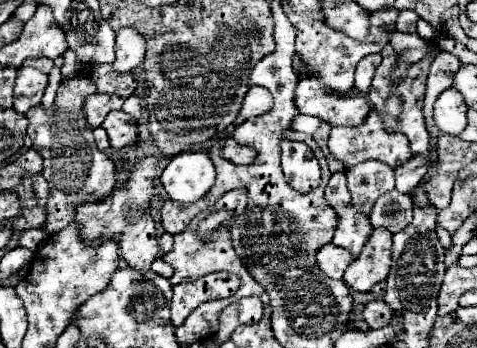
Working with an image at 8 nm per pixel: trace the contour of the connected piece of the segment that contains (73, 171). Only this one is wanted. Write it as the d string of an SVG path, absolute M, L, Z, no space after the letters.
M81 71L85 77L73 77L69 83L61 83L57 89L55 103L51 107L37 105L29 109L29 137L33 141L33 149L37 149L43 157L43 175L49 183L49 199L47 199L47 233L59 233L67 227L75 215L75 207L83 203L101 201L115 189L115 163L97 149L93 139L93 127L87 123L83 113L83 99L97 93L95 83L89 77L89 71Z

